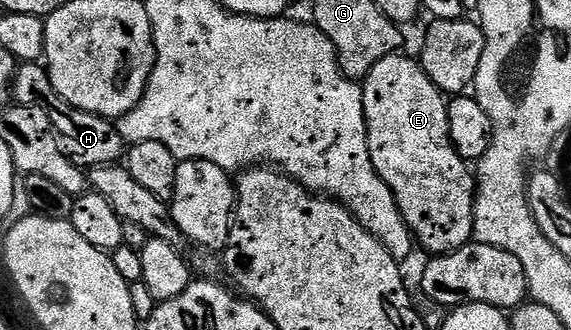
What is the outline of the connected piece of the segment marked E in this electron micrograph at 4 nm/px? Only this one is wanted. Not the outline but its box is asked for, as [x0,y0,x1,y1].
[361,53,476,256]

